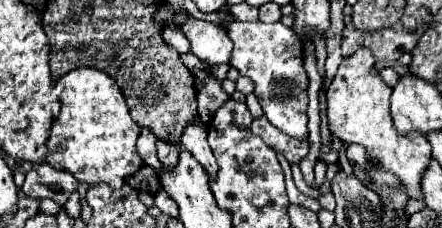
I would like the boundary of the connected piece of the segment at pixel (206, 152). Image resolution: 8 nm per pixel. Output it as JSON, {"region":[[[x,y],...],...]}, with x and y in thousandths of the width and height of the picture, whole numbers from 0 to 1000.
{"region":[[[439,539],[434,557],[421,557],[421,575],[412,592],[412,654],[430,662],[452,706],[452,724],[466,741],[466,759],[480,785],[489,785],[493,715],[471,645],[471,618],[466,618],[466,548]]]}

